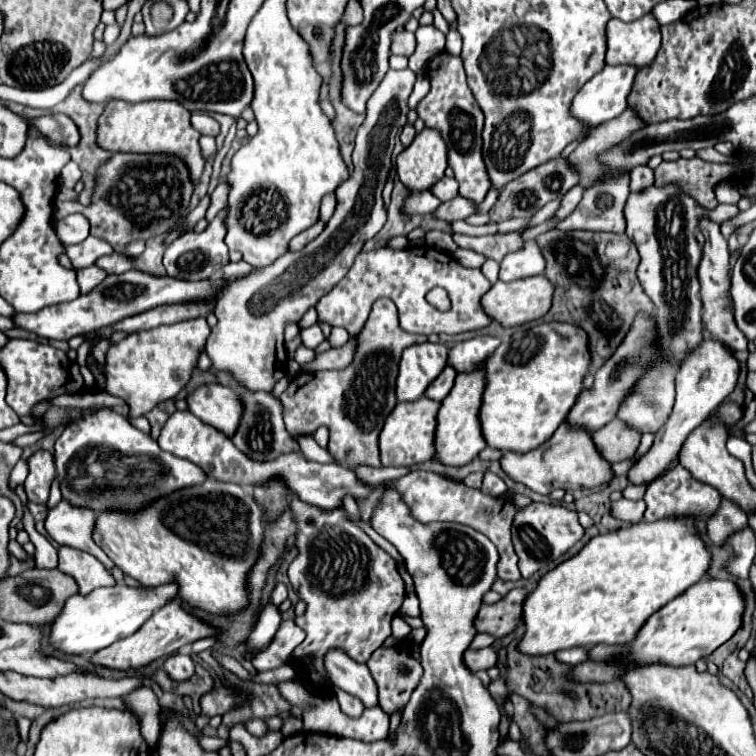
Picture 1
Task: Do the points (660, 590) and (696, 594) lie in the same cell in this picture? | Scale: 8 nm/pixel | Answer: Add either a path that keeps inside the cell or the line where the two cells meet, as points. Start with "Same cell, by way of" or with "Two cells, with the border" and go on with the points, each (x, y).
Two cells, with the border (643, 626), (653, 613), (659, 611), (661, 607), (670, 603), (675, 597), (682, 595), (691, 585), (695, 585), (695, 583), (698, 583), (707, 575)

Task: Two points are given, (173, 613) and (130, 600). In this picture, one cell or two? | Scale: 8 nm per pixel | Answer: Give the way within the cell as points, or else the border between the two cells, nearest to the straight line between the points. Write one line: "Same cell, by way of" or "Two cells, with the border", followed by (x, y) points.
Two cells, with the border (90, 656), (97, 651), (105, 649), (105, 647), (110, 647), (117, 641), (130, 637), (155, 614), (155, 611), (176, 600)

